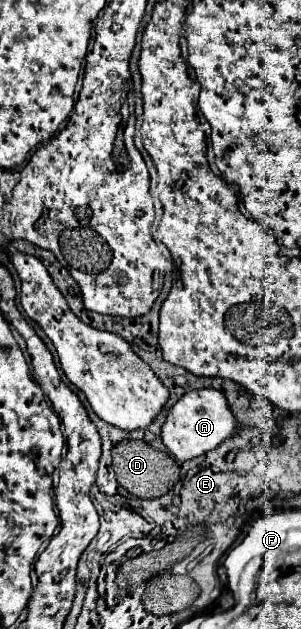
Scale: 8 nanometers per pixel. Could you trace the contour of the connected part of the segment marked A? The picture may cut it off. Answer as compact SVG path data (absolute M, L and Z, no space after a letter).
M204 388L204 390L192 390L186 392L170 410L166 416L166 422L162 426L162 442L166 444L168 452L184 462L192 460L200 454L206 454L214 450L222 440L226 440L236 428L236 420L228 408L228 402L222 392Z

